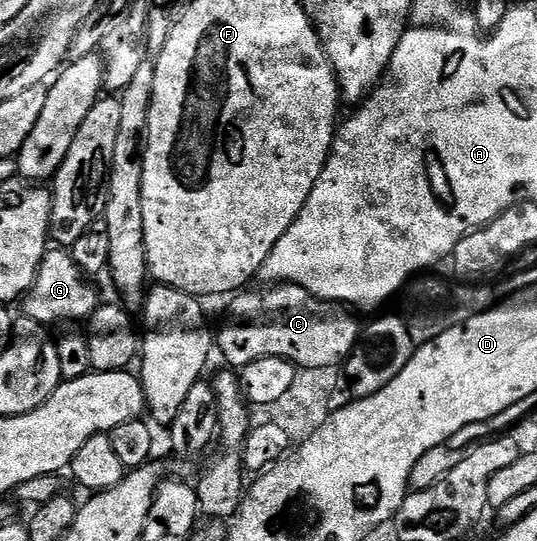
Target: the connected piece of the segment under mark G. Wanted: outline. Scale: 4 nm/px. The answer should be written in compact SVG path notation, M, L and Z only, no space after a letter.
M47 250L45 257L40 261L36 281L21 300L21 314L25 318L43 325L58 322L66 323L62 325L70 325L73 324L70 323L73 319L89 320L100 305L100 299L98 299L98 295L90 283L93 282L83 273L80 265L76 265L76 261L70 256L69 250Z

